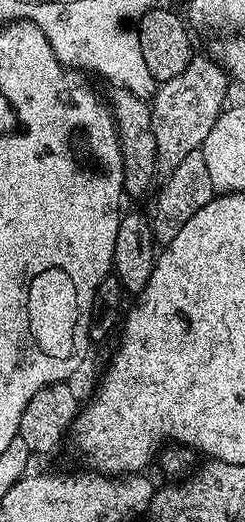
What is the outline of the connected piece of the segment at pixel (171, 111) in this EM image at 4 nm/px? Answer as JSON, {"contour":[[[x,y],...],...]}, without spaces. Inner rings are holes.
{"contour":[[[210,56],[192,57],[189,68],[181,72],[181,76],[173,76],[173,80],[162,83],[153,95],[151,107],[151,127],[157,142],[156,171],[166,176],[189,156],[189,152],[202,147],[205,136],[209,136],[209,128],[217,121],[225,109],[227,98],[227,82],[229,75],[214,58]]]}

